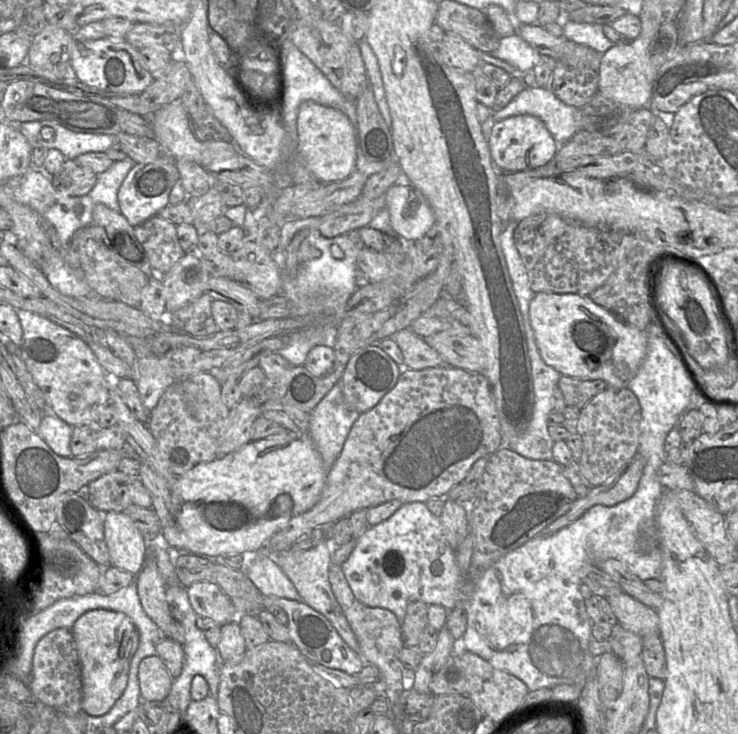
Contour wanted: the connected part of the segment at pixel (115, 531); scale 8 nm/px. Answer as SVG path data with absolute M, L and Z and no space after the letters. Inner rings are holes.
M124 513L104 514L104 537L114 567L137 576L147 562L145 540L129 516Z

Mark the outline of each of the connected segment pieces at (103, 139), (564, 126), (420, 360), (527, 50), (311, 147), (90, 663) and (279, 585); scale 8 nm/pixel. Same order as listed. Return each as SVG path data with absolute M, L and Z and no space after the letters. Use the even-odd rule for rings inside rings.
M51 120L41 122L54 130L54 138L52 140L44 140L41 137L26 138L32 149L54 148L59 150L66 159L74 159L87 152L106 152L116 141L116 136L76 132Z
M527 86L507 106L493 112L492 121L524 114L542 120L559 145L581 131L581 108L565 104L545 87Z
M411 328L394 333L390 338L399 346L404 365L411 370L423 370L445 365L442 356L431 348L426 340L415 334Z
M517 34L499 38L499 45L491 55L523 73L531 72L540 58L540 54Z
M304 101L298 109L295 131L304 165L318 181L332 183L353 173L358 157L355 124L342 111Z
M109 610L84 613L70 631L81 667L81 709L91 716L102 716L111 710L127 687L130 664L138 647L138 632L126 615Z
M258 552L241 556L244 558L247 577L262 595L302 601L293 583L276 564L275 555Z

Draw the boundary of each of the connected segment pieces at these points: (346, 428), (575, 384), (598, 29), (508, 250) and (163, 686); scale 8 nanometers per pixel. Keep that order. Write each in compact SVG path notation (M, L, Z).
M341 380L331 388L310 414L309 436L326 468L329 469L340 454L345 440L360 414L346 405Z
M561 375L557 387L563 394L566 406L574 406L581 409L595 395L605 390L608 386L603 380L581 380Z
M563 19L563 35L568 40L586 45L603 54L613 43L605 36L603 25L595 23L577 23Z
M511 220L507 224L506 229L500 236L500 242L523 320L524 322L529 322L529 308L527 306L527 300L528 296L531 296L530 291L533 290L530 288L525 266L514 243L513 230L516 223L517 222L514 220Z
M154 655L141 661L138 681L142 701L163 702L170 692L173 678L161 659Z

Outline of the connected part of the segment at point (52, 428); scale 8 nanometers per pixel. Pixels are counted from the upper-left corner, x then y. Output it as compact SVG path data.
M43 415L38 435L59 456L70 457L73 427L56 415Z

